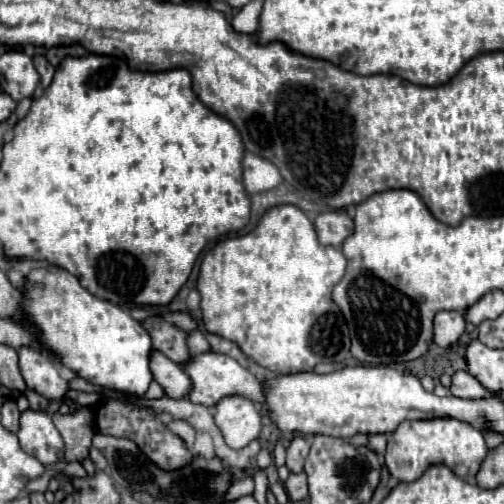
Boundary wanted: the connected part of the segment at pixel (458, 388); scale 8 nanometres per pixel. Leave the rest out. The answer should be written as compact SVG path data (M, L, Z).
M455 372L453 374L453 384L451 384L451 394L457 398L469 398L469 400L481 400L489 396L489 390L477 382L469 372Z

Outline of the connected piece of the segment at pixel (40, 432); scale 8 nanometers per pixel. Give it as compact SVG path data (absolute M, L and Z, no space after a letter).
M25 410L19 418L17 438L27 454L33 454L43 464L55 464L63 460L63 438L53 420L45 412Z

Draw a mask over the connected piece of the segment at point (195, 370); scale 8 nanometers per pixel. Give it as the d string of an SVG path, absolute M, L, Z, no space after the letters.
M205 352L205 354L197 354L191 356L189 362L185 362L183 370L189 374L193 386L189 390L189 400L195 404L203 404L203 406L215 406L221 398L231 396L231 394L239 394L245 398L251 398L253 402L263 402L263 386L259 384L259 380L245 370L243 366L239 366L237 360L225 356L225 354L215 354L215 352Z

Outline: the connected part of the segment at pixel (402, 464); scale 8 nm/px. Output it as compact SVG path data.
M431 418L431 420L409 420L409 422L401 422L401 426L389 434L389 444L387 444L387 470L391 472L391 476L397 482L411 482L417 480L427 466L431 464L447 464L459 478L463 480L473 480L473 476L477 474L483 458L487 456L487 444L483 440L483 434L469 426L467 422L455 420L455 418Z

